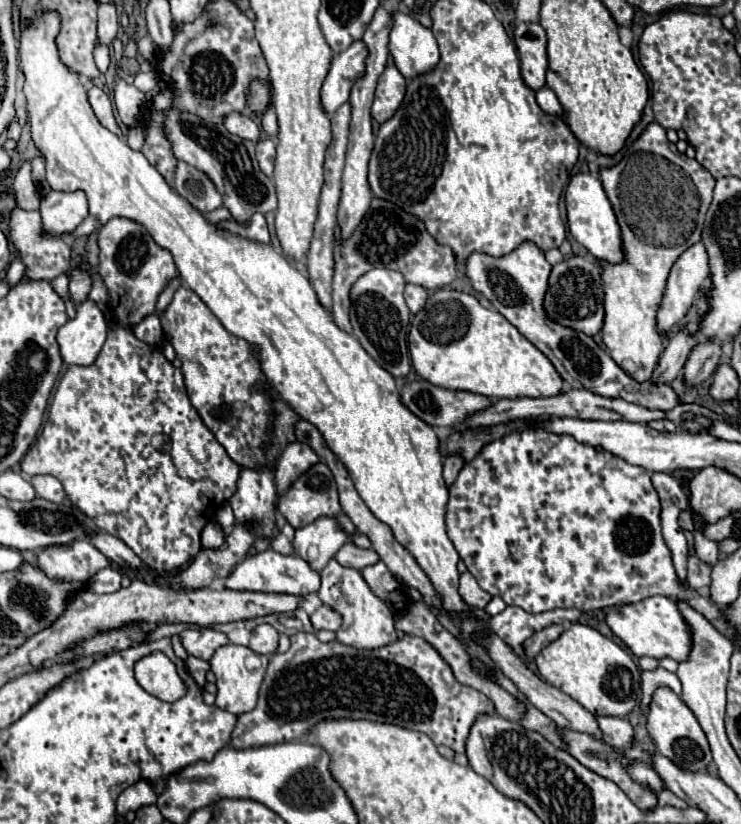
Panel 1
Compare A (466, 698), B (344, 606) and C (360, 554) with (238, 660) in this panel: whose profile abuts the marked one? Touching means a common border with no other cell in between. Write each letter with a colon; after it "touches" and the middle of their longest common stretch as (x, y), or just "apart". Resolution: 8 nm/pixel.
A: touches (258, 689)
B: apart
C: apart

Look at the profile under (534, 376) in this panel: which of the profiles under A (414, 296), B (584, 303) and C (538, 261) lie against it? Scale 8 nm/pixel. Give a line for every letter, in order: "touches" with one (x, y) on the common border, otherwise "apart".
A: touches (423, 305)
B: apart
C: touches (530, 342)

